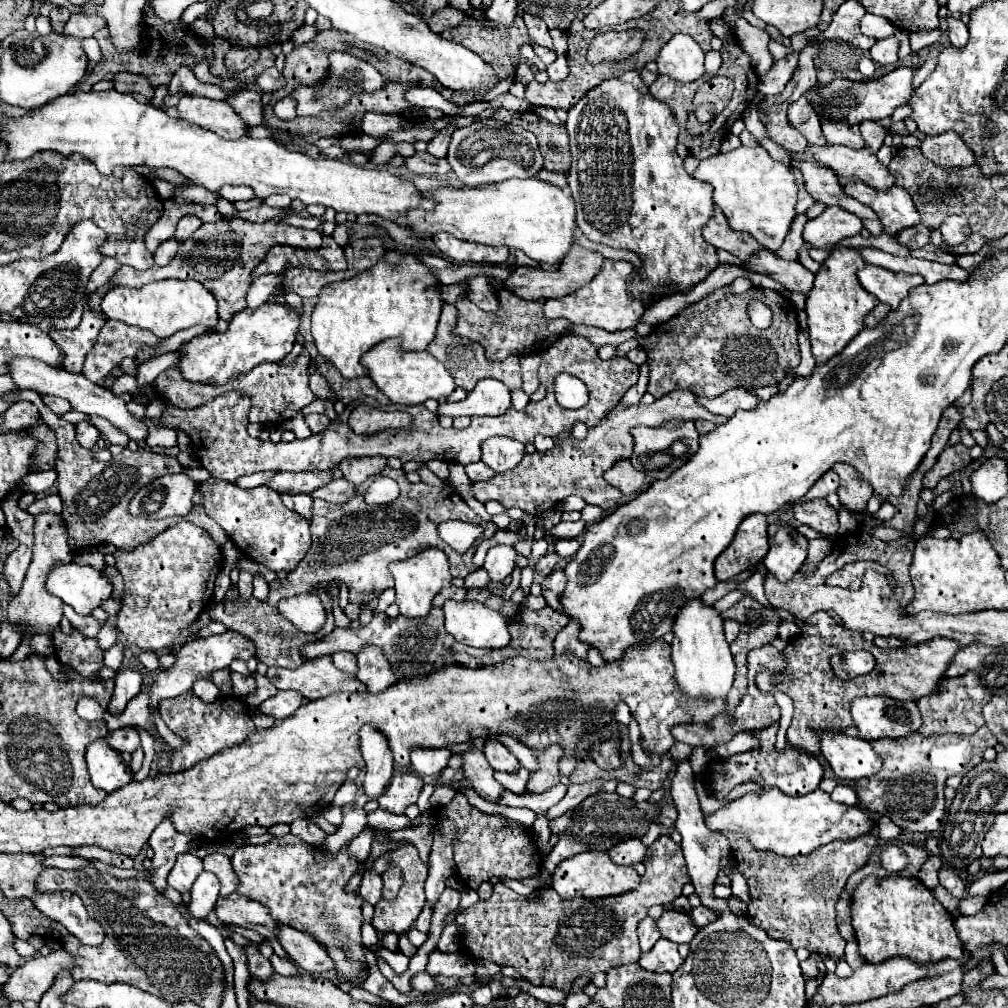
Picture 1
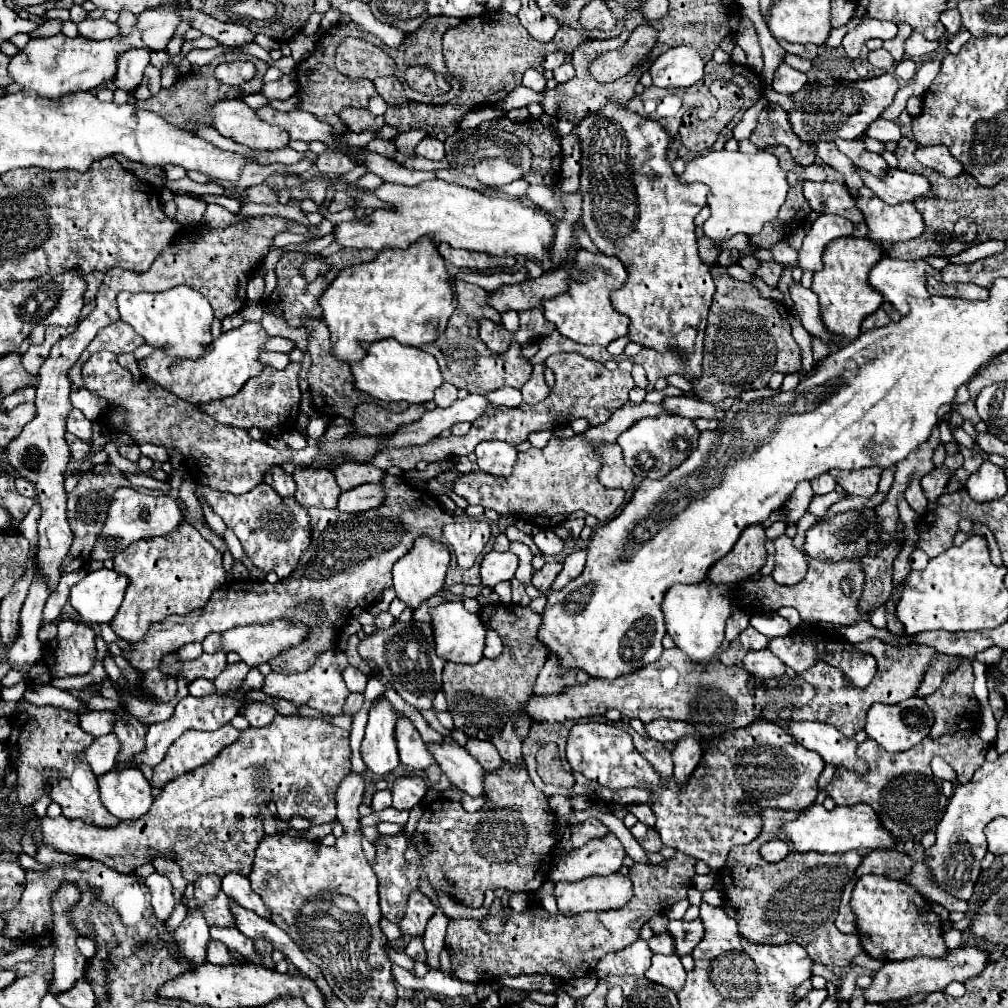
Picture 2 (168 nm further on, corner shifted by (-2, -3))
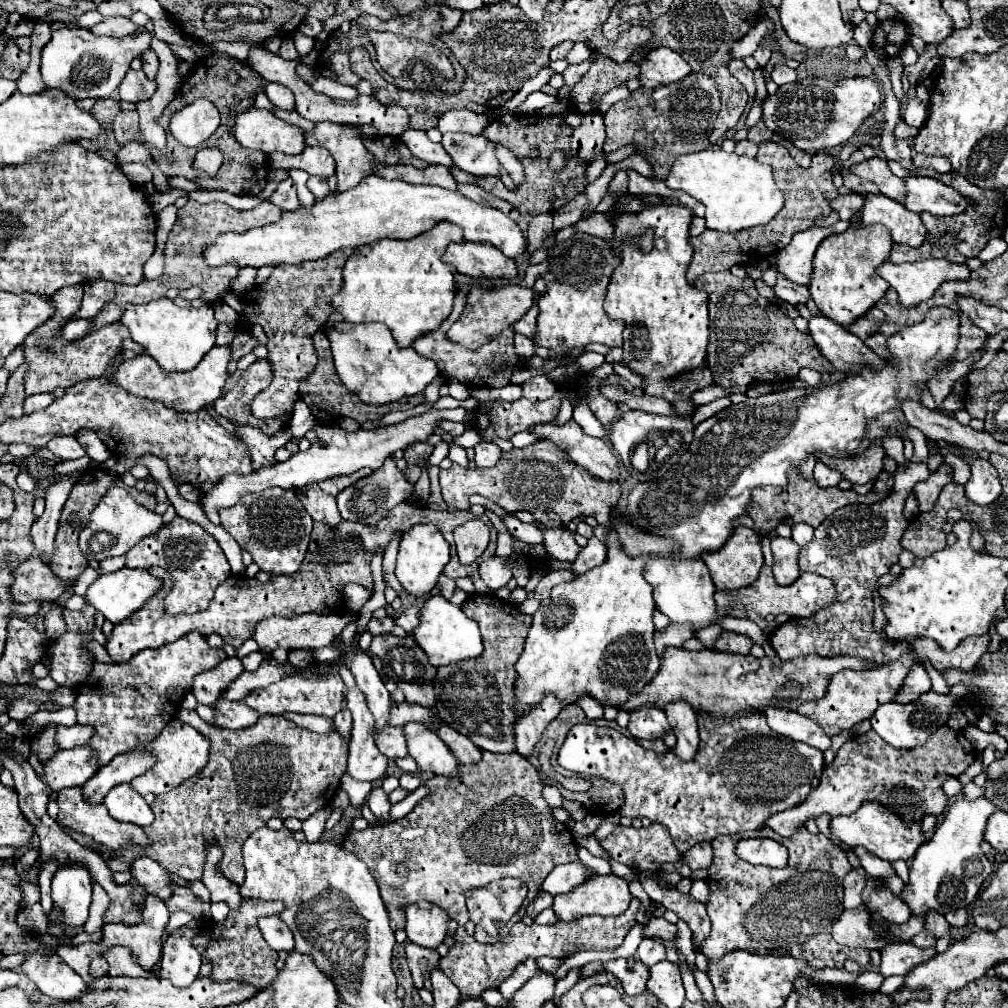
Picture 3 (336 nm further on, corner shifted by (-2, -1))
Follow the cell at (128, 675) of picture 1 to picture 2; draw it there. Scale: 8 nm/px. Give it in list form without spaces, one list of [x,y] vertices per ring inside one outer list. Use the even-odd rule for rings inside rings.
[[[93,711],[91,715],[81,715],[79,723],[83,731],[91,733],[93,737],[101,737],[111,733],[111,727],[115,725],[115,713],[113,711]]]

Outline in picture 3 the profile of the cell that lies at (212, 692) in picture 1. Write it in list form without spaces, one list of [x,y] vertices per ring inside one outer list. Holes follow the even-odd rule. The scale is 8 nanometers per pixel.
[[[227,657],[215,669],[203,671],[195,677],[193,695],[199,703],[213,705],[219,699],[219,693],[223,693],[223,689],[227,689],[227,685],[231,685],[231,681],[235,681],[235,677],[239,677],[243,671],[245,669],[239,657]]]

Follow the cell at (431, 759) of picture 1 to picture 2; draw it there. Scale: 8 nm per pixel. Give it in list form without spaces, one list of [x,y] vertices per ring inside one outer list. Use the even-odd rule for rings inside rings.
[[[401,717],[397,721],[395,739],[397,739],[397,749],[399,749],[399,759],[403,765],[415,771],[425,771],[429,765],[435,763],[431,751],[427,751],[427,743],[421,739],[419,731],[413,727],[409,719]]]

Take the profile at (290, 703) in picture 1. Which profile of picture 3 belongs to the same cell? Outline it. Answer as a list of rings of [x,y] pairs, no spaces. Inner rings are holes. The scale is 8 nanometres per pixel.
[[[219,701],[219,705],[213,705],[213,717],[221,729],[245,729],[257,721],[259,713],[243,701]]]

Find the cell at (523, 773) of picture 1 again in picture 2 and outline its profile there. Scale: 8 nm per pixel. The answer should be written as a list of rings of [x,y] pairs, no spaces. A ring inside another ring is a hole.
[[[485,605],[485,607],[481,607],[479,615],[491,629],[495,629],[501,635],[503,653],[497,659],[483,657],[479,663],[465,663],[465,665],[447,663],[445,665],[445,669],[443,669],[443,691],[445,691],[447,703],[449,703],[447,711],[451,713],[451,717],[455,721],[455,729],[465,731],[469,737],[491,741],[497,747],[499,755],[509,765],[525,767],[525,761],[523,761],[523,755],[521,755],[521,743],[529,733],[531,721],[523,719],[523,715],[517,713],[517,707],[531,697],[533,687],[535,687],[535,679],[537,679],[539,671],[543,669],[547,655],[549,655],[547,647],[543,647],[543,643],[539,643],[539,639],[537,639],[539,623],[541,623],[543,617],[539,613],[535,613],[531,607],[519,607],[519,605],[507,605],[507,607],[505,605]]]

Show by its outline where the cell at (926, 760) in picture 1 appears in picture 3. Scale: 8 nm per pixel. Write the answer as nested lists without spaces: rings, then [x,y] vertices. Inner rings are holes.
[[[949,727],[935,731],[925,745],[913,749],[895,749],[875,731],[855,735],[837,751],[833,763],[823,769],[821,781],[817,789],[807,795],[807,801],[795,809],[785,809],[783,813],[769,817],[765,825],[781,837],[791,837],[799,825],[805,825],[809,819],[817,819],[823,813],[831,817],[855,813],[865,799],[879,801],[907,821],[921,821],[929,813],[941,815],[949,805],[943,783],[949,777],[959,777],[973,763],[973,759],[973,745],[961,731],[953,731]]]

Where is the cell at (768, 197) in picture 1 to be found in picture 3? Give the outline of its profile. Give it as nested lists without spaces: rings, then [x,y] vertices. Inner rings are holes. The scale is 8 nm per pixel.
[[[721,149],[677,157],[671,165],[665,185],[675,191],[685,191],[703,203],[707,229],[721,233],[735,233],[755,225],[765,225],[783,207],[783,193],[777,189],[769,165],[759,163],[755,157],[725,153]]]

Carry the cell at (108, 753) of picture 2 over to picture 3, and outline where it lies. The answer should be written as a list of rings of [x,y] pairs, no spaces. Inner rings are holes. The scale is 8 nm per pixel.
[[[75,747],[67,751],[57,751],[51,761],[43,763],[43,783],[53,791],[61,791],[67,787],[83,787],[87,779],[95,775],[99,769],[95,751],[85,747]]]

